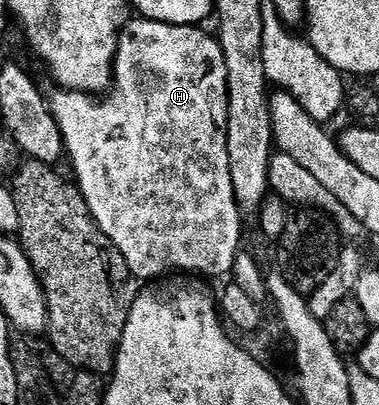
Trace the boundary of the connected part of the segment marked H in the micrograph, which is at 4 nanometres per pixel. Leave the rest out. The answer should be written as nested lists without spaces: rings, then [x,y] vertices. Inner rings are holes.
[[[143,17],[133,18],[125,23],[123,31],[120,32],[114,78],[107,94],[97,98],[92,93],[56,89],[56,92],[50,95],[50,110],[58,121],[58,129],[64,138],[67,158],[69,160],[72,158],[72,167],[76,170],[74,182],[84,194],[92,219],[100,226],[102,233],[110,237],[118,253],[122,253],[132,274],[140,281],[156,281],[169,273],[191,273],[196,277],[227,276],[232,270],[237,255],[242,251],[240,247],[242,216],[234,197],[234,181],[230,177],[230,161],[228,160],[228,70],[219,38],[215,34],[207,35],[206,32],[200,30],[204,29],[196,25],[179,27]]]

